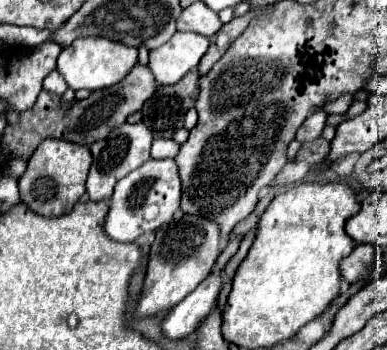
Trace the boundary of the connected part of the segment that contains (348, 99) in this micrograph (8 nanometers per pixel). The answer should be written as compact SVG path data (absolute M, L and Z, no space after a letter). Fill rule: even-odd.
M344 94L342 98L336 98L336 100L328 102L322 110L328 112L328 114L344 114L352 102L354 102L354 96L352 94Z

